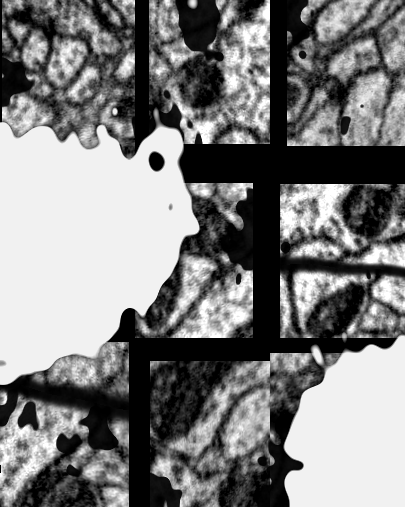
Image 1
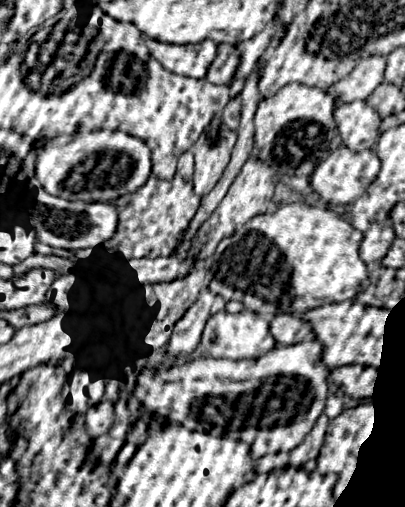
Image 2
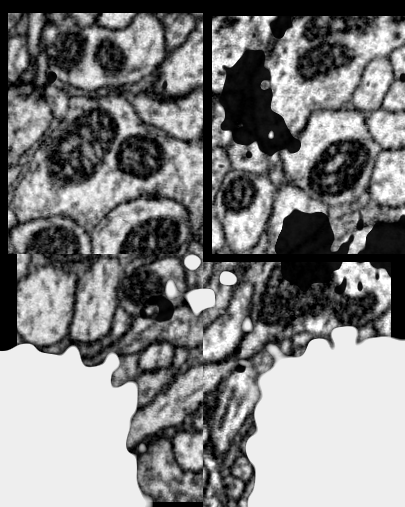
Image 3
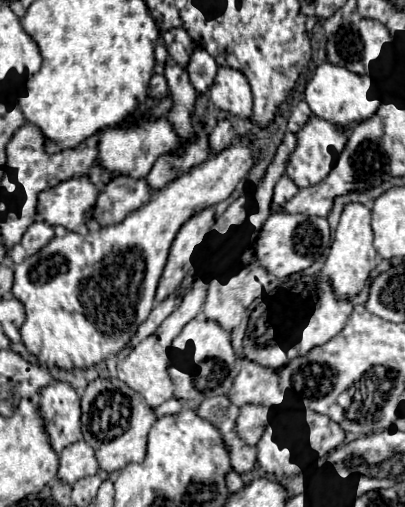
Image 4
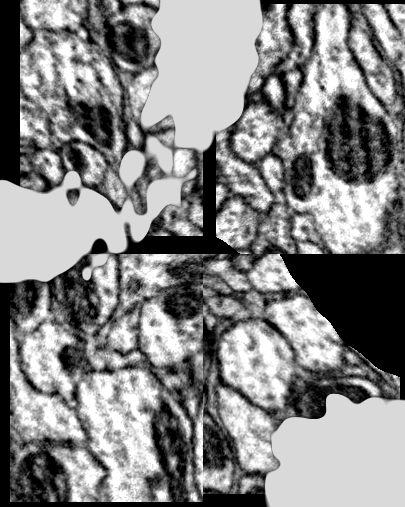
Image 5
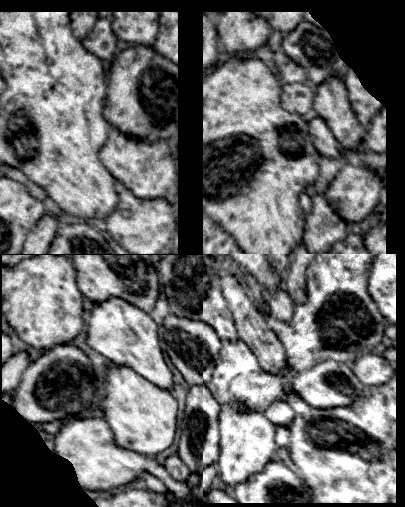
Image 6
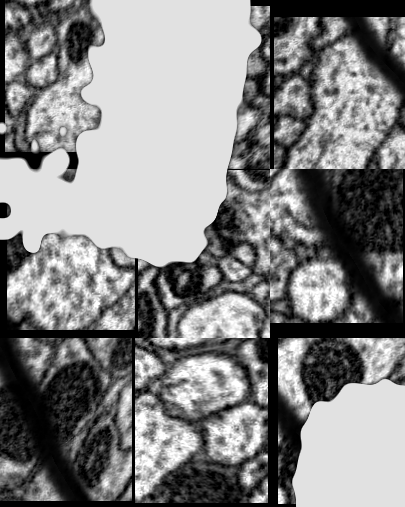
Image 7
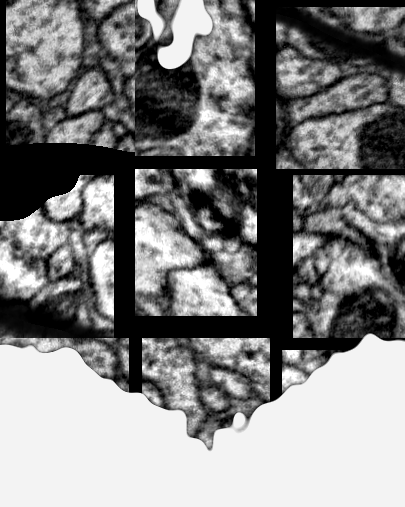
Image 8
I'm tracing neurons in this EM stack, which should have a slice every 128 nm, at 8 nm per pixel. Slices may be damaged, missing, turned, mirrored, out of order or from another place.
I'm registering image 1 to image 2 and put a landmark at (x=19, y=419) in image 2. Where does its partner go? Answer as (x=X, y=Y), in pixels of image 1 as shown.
(x=105, y=8)

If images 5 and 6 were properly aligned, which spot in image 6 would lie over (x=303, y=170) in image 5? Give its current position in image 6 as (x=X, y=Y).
(x=294, y=146)

